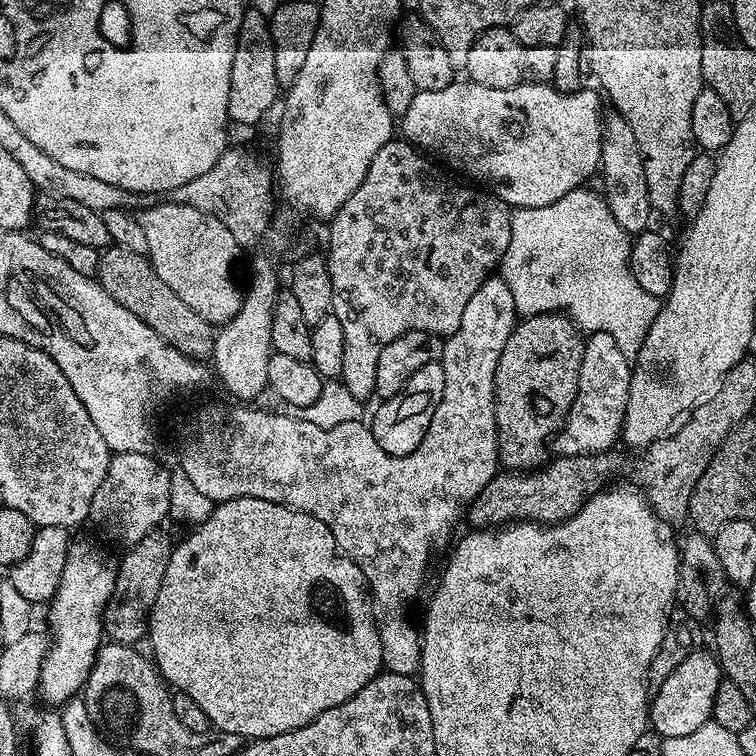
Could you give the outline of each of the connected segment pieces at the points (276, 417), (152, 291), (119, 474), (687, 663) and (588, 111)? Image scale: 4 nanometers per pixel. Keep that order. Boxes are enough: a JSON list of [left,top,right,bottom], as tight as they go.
[[178,274,518,676],[98,246,214,361],[91,453,171,546],[648,650,722,740],[399,82,606,209]]

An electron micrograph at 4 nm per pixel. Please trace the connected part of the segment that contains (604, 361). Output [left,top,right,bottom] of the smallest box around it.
[554,332,632,456]

